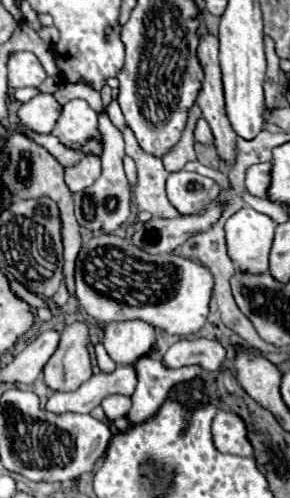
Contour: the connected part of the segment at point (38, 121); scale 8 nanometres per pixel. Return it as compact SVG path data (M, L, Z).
M41 93L33 97L19 109L19 119L25 127L33 129L35 133L51 133L57 117L61 115L61 105L49 93Z

